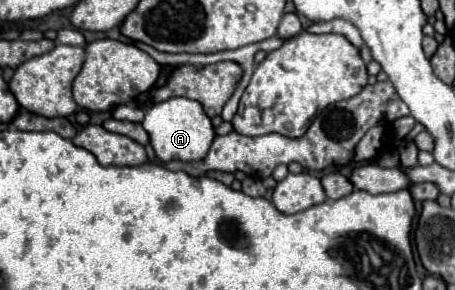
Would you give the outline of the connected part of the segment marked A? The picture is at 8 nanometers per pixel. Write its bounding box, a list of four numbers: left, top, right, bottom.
[141,98,215,162]

